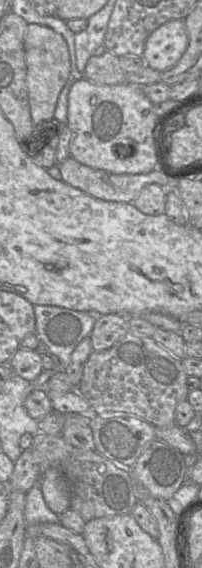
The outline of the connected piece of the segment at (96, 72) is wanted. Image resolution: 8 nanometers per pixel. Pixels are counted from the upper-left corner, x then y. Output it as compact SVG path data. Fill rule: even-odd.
M106 51L101 56L91 56L87 62L84 77L98 85L127 83L127 73L120 65L119 57Z

